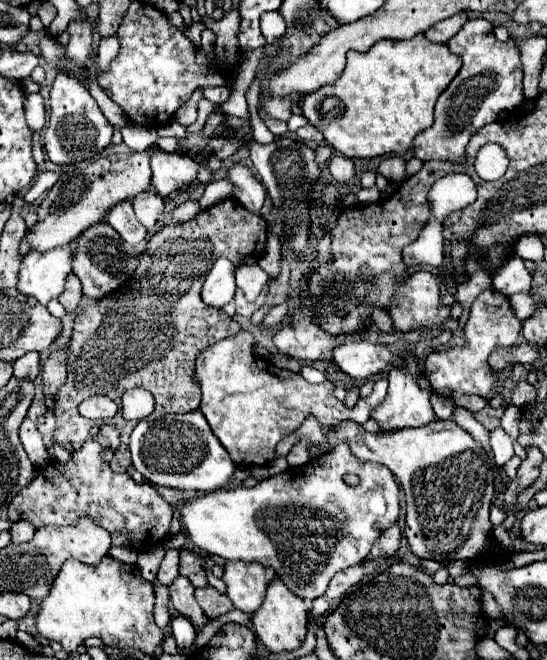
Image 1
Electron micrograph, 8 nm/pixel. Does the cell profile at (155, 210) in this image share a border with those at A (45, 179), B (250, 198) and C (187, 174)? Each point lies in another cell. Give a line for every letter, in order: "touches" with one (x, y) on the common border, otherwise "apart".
A: apart
B: apart
C: touches (158, 193)

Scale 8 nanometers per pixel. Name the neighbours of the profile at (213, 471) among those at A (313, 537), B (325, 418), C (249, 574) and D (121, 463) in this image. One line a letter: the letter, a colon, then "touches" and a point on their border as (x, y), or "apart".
A: touches (213, 490)
B: touches (217, 437)
C: apart
D: touches (128, 446)

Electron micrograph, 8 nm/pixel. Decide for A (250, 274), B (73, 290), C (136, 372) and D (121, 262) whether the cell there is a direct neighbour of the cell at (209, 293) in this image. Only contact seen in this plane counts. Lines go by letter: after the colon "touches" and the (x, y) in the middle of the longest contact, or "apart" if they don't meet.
A: touches (234, 278)
B: apart
C: touches (205, 278)
D: apart

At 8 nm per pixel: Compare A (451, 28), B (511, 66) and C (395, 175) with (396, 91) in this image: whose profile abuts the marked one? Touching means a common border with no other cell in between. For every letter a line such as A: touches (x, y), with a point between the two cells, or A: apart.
A: touches (433, 41)
B: touches (441, 92)
C: touches (394, 154)

